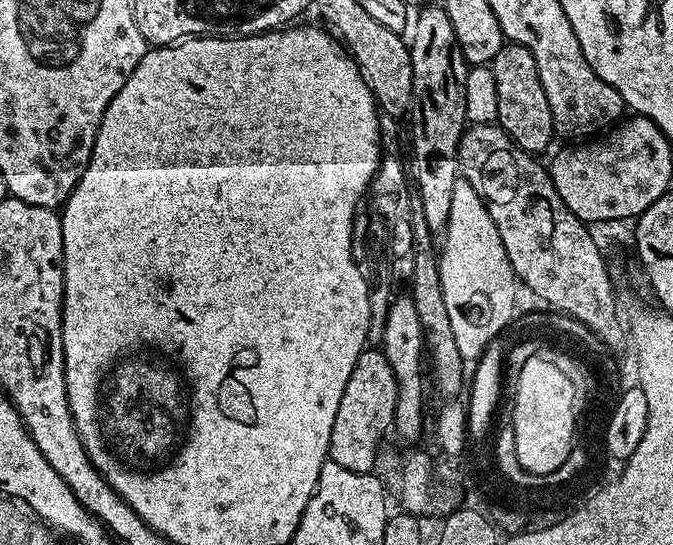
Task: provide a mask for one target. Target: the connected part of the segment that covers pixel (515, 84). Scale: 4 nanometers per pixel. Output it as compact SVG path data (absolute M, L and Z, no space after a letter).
M506 42L494 54L490 67L497 86L498 114L496 123L524 152L541 154L554 140L554 125L550 114L550 102L546 102L546 90L542 90L542 78L538 78L538 66L534 54L526 46Z

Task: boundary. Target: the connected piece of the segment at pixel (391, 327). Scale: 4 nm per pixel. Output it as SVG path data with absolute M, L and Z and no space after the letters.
M397 295L389 306L386 316L382 351L389 360L390 368L397 380L397 405L393 418L397 425L420 424L424 420L424 380L420 377L420 363L426 360L426 347L422 322L411 295Z

